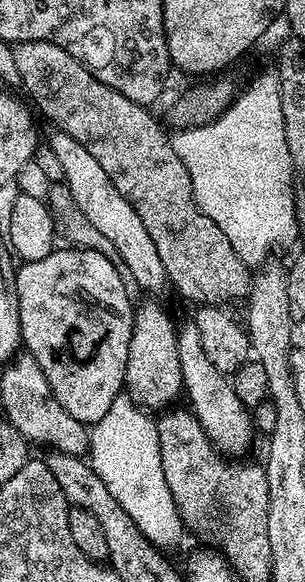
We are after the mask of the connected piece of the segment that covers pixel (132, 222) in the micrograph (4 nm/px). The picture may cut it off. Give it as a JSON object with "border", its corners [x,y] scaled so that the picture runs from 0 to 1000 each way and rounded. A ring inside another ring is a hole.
{"border":[[[193,223],[174,229],[157,247],[170,253],[170,268],[184,273],[187,285],[210,294],[203,309],[220,316],[249,357],[282,371],[285,380],[318,399],[348,404],[374,416],[393,438],[390,452],[423,460],[443,491],[489,495],[498,502],[548,497],[551,473],[531,457],[531,443],[518,443],[518,428],[505,424],[505,414],[479,397],[479,388],[466,388],[466,375],[452,375],[439,354],[426,354],[426,347],[413,347],[413,340],[387,333],[387,320],[361,313],[361,299],[334,292],[331,282],[308,273],[308,265],[295,265],[295,258],[269,251],[269,244],[243,244],[230,230]]]}

